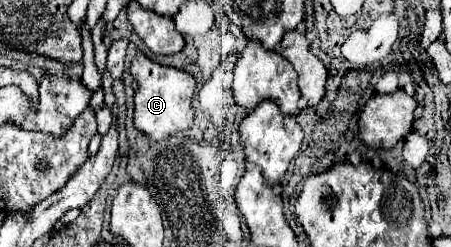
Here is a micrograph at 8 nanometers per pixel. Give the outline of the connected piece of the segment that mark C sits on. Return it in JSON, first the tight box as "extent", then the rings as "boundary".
{"extent":[131,53,195,141],"boundary":[[[137,53],[131,61],[131,75],[137,81],[135,97],[133,97],[133,103],[135,103],[135,121],[133,123],[137,129],[141,129],[145,135],[153,137],[153,141],[159,141],[177,131],[185,131],[191,127],[191,123],[193,123],[191,99],[195,93],[195,79],[189,73],[185,73],[181,69],[157,65],[143,53]]]}

